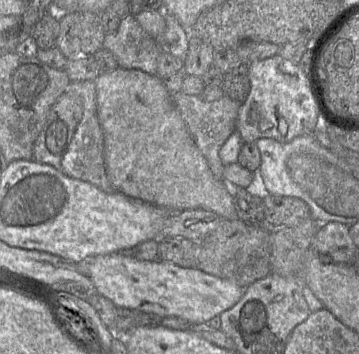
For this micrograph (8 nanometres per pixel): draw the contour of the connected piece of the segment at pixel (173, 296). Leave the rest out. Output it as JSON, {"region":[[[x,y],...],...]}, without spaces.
{"region":[[[112,253],[84,261],[87,261],[87,275],[95,291],[111,300],[117,308],[139,310],[162,318],[179,317],[195,324],[207,323],[233,307],[245,289],[201,270],[180,267],[159,259],[144,261]]]}

